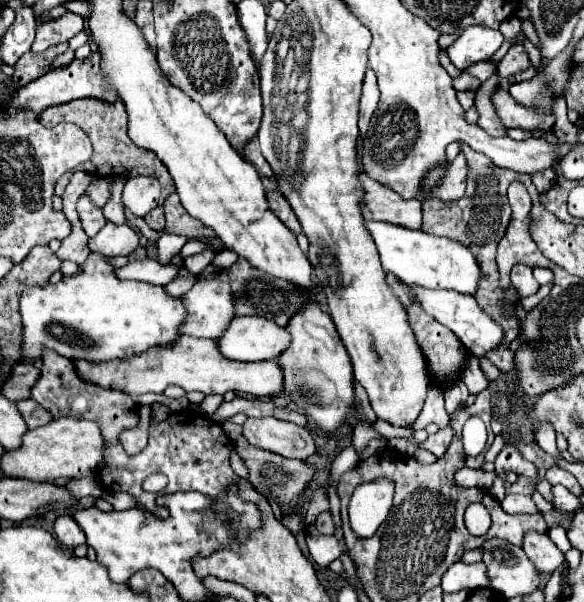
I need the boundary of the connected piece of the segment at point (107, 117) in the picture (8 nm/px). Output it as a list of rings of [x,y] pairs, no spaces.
[[[96,100],[68,102],[68,104],[60,104],[60,106],[52,106],[52,108],[44,110],[40,114],[40,122],[46,128],[54,128],[60,122],[72,122],[72,124],[80,126],[86,132],[86,136],[92,142],[94,154],[92,154],[92,158],[86,164],[78,166],[76,170],[84,170],[84,172],[90,172],[94,176],[112,176],[112,178],[116,178],[116,176],[130,178],[130,176],[140,176],[140,174],[142,176],[156,176],[160,180],[162,192],[166,196],[176,192],[168,170],[156,158],[156,154],[152,154],[150,150],[136,148],[132,144],[132,140],[128,138],[128,134],[126,134],[126,130],[128,130],[128,116],[126,116],[126,108],[124,108],[122,102],[116,102],[116,104],[106,104],[106,102],[96,102]]]

